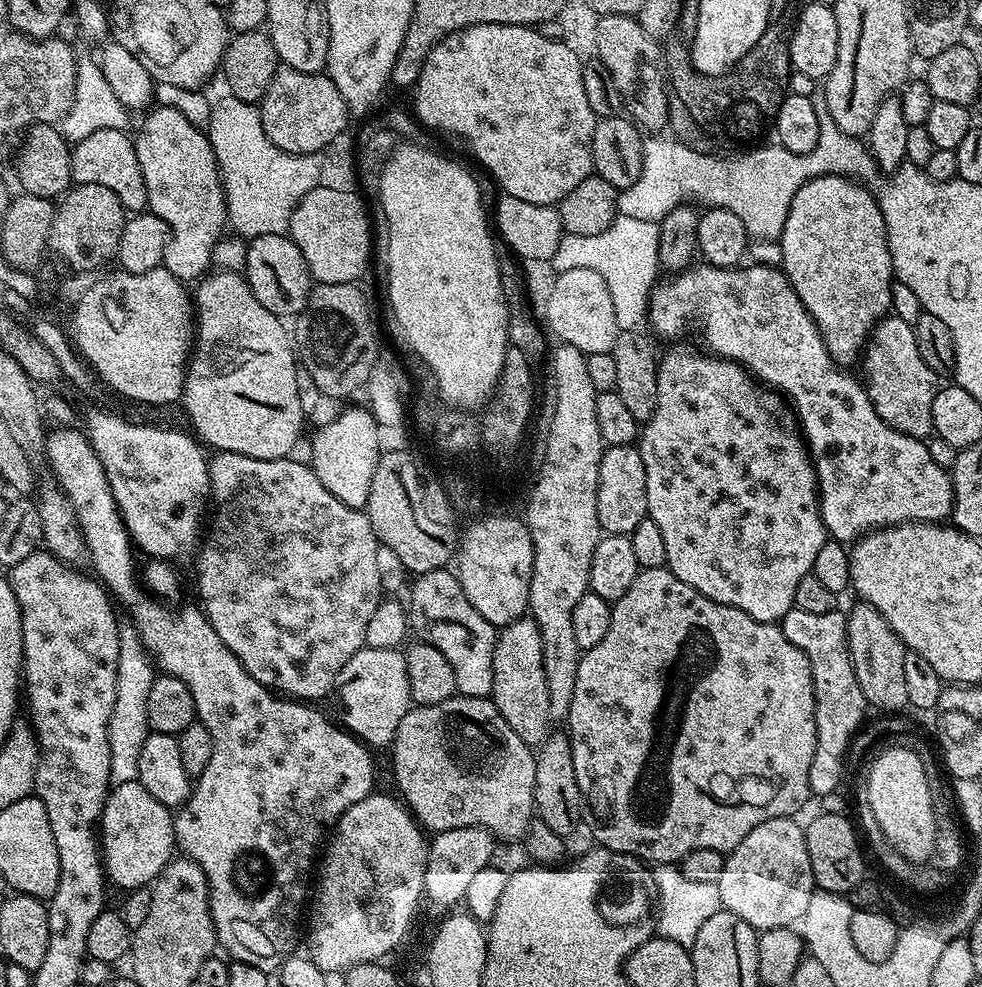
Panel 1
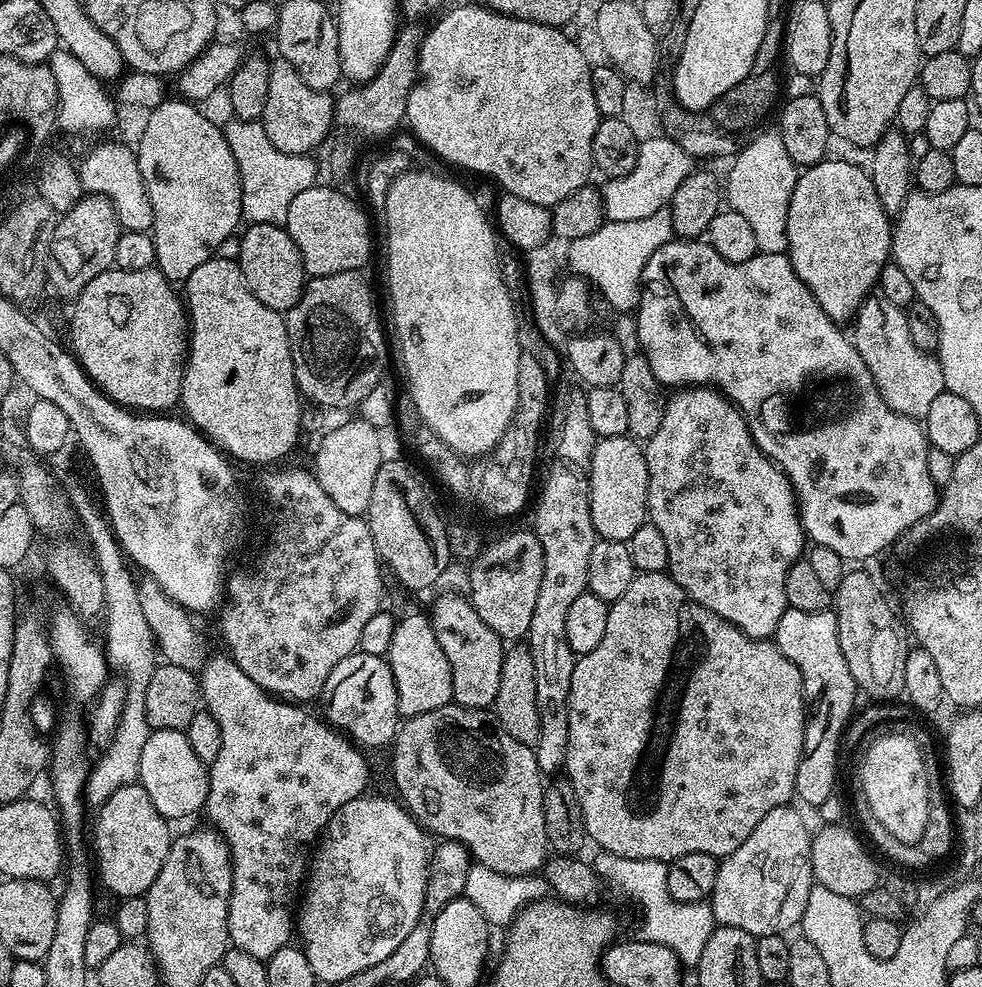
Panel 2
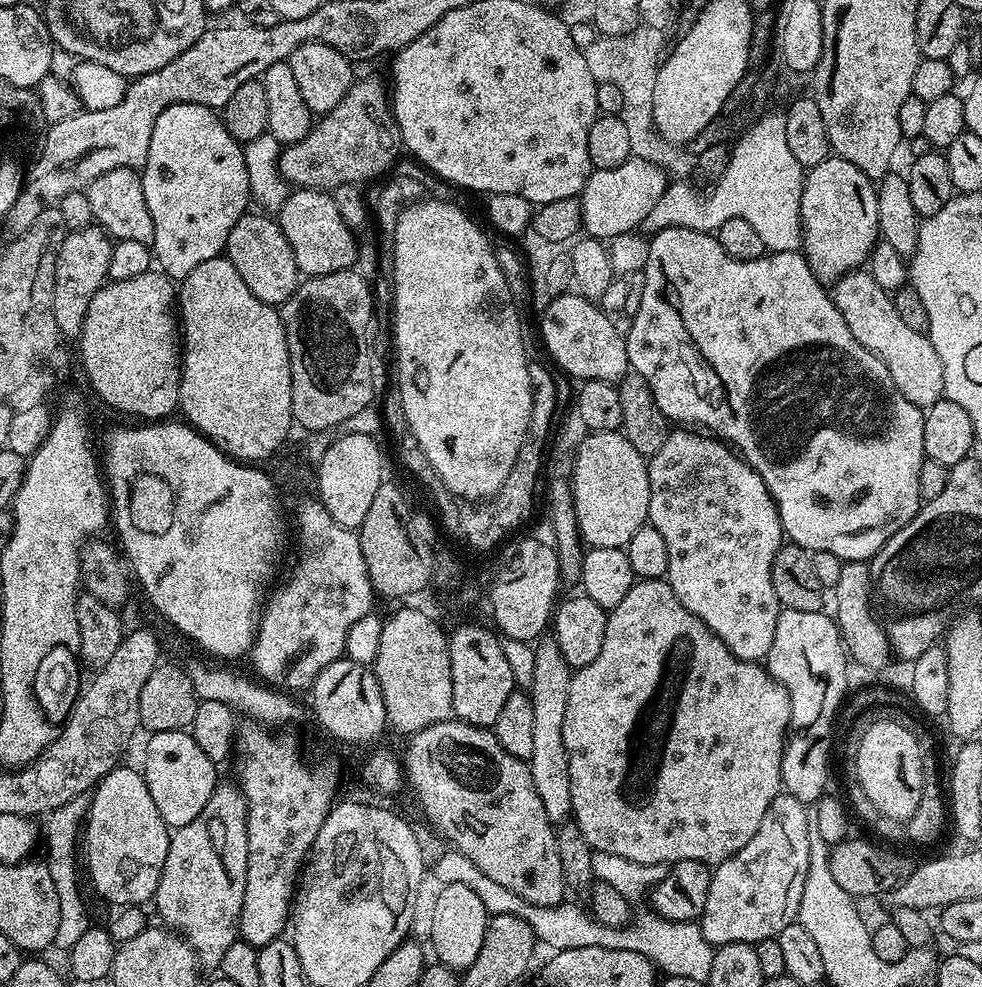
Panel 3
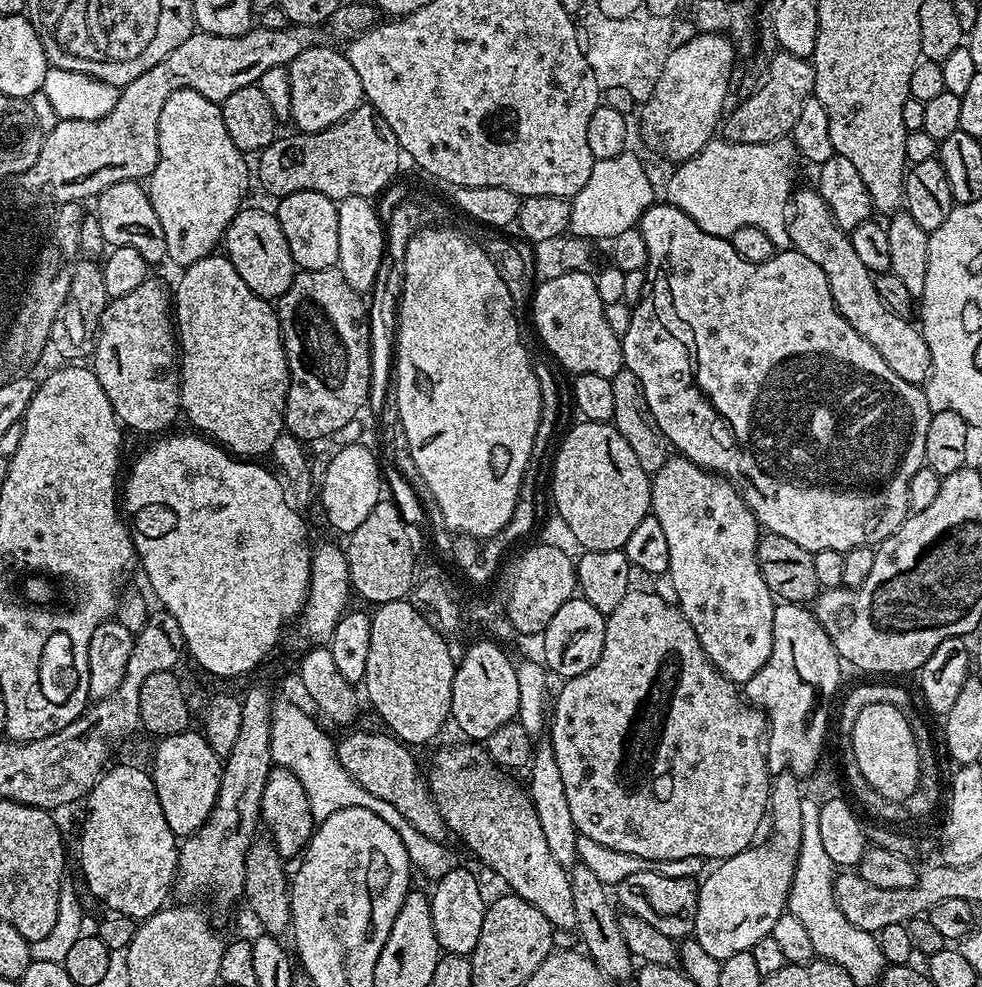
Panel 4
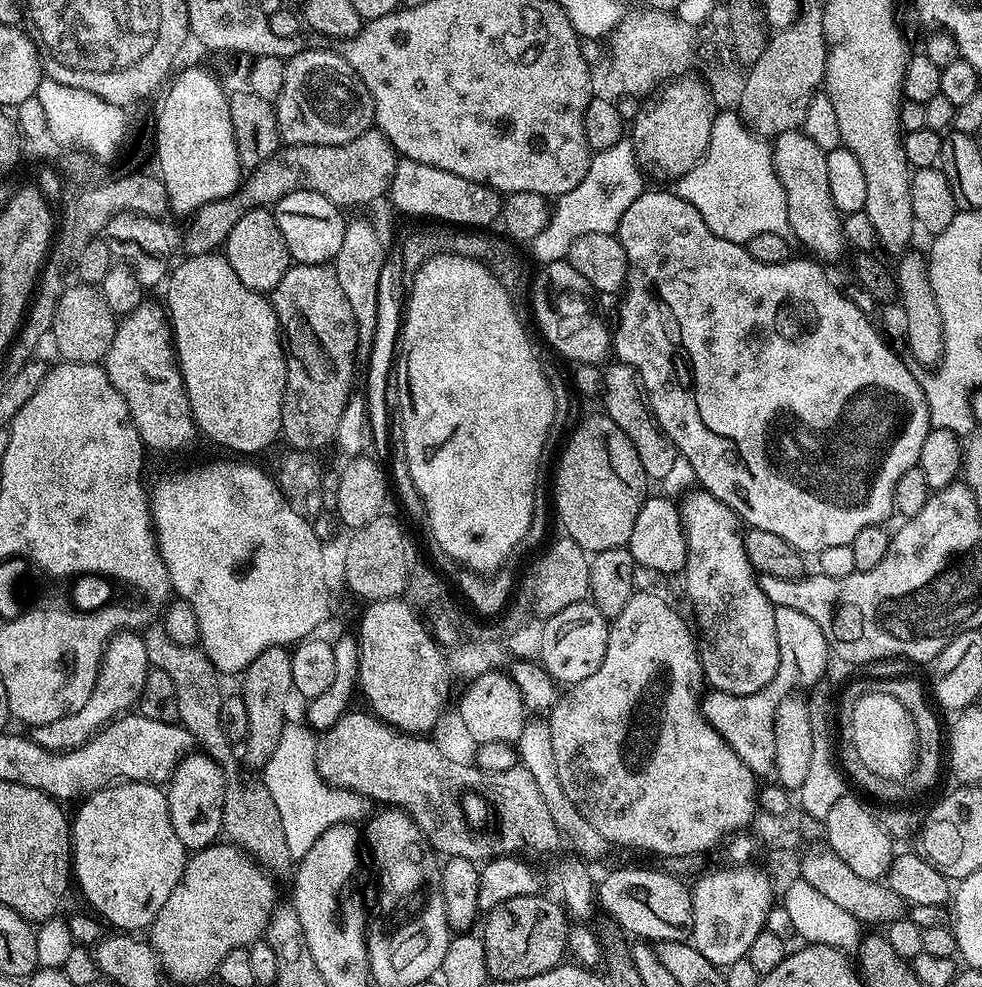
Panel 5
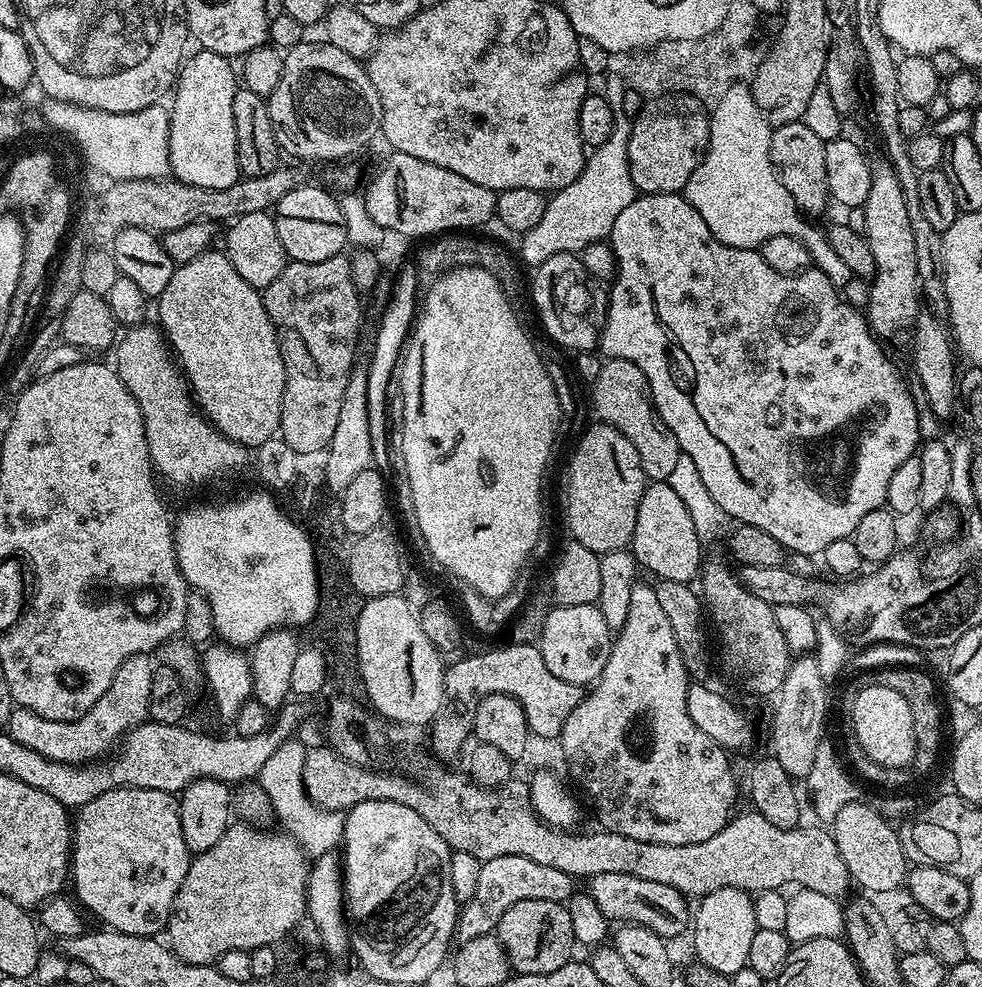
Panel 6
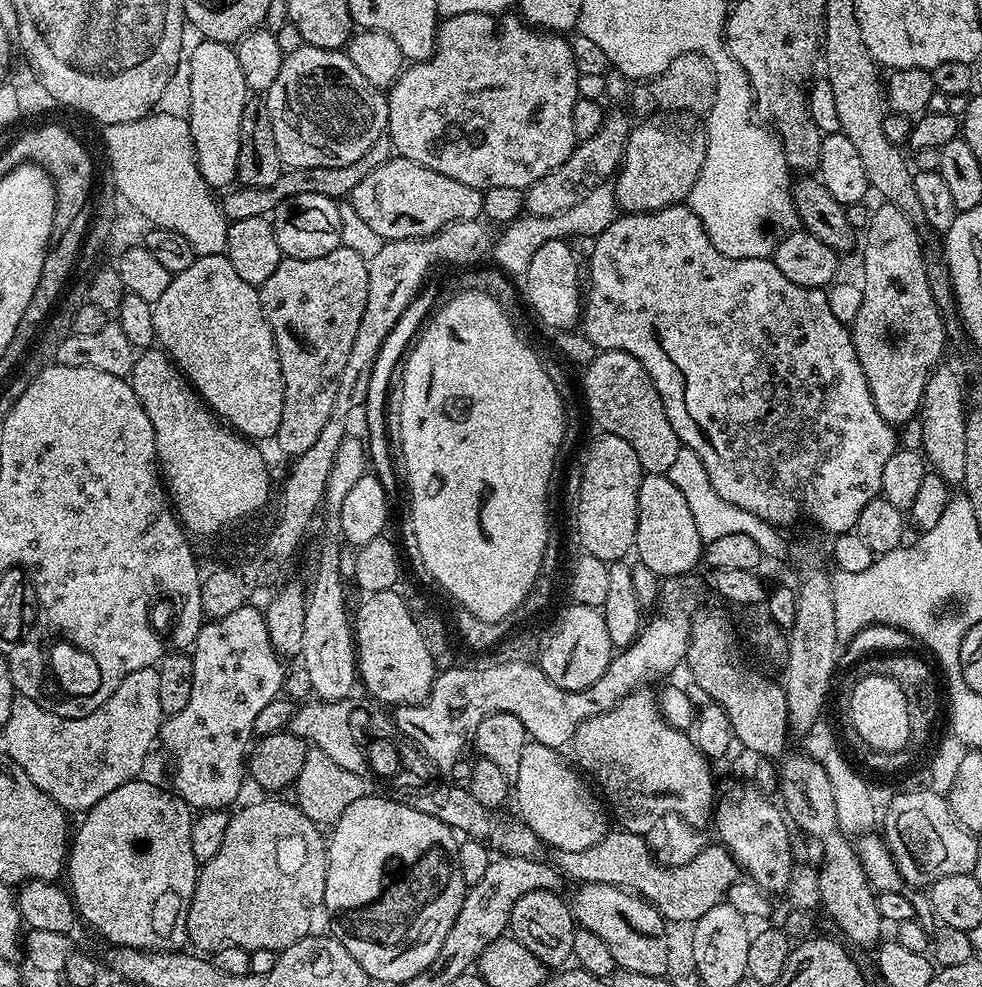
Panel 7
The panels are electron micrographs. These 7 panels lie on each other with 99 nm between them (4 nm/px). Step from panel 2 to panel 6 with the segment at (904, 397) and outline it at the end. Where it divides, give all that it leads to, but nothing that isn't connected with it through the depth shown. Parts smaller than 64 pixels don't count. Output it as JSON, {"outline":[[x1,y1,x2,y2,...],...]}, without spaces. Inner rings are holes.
{"outline":[[803,122,783,124,773,127,770,138,770,162,776,168,776,176,790,190,790,198,794,198,797,208,808,218,817,218,830,204,827,186,825,140,810,131,810,126]]}

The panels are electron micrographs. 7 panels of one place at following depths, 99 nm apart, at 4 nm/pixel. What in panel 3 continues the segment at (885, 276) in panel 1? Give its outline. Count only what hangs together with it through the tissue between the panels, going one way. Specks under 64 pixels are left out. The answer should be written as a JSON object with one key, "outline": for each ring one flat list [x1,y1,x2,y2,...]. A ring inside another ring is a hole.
{"outline":[[835,154,809,169,800,199,800,231,804,257,817,280,835,282,848,272,857,271,867,261,880,236,877,194,873,181,862,174,862,170,858,170,853,163]]}

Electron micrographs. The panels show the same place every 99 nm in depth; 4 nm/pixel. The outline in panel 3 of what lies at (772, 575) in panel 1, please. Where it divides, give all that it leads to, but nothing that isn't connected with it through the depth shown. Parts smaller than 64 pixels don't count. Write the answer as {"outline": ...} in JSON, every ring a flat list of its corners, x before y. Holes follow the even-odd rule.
{"outline":[[696,430,669,431,666,442,662,442,662,446,650,457,647,465,648,485,650,486,648,520,651,527,656,528,658,534,662,534,662,538,666,538,666,550,668,551,666,582,674,590,674,594,680,600,680,605,701,620,739,660,763,661,770,650,770,642,774,642,774,626,778,622,778,614,782,610,778,602,778,594,774,594,774,586,772,585,772,563,778,554,780,545,786,540,784,528,780,525,780,515,776,509,776,504,766,490,766,482,754,468,751,468,744,461,743,456,733,451,727,443,721,442,711,435,701,434]]}

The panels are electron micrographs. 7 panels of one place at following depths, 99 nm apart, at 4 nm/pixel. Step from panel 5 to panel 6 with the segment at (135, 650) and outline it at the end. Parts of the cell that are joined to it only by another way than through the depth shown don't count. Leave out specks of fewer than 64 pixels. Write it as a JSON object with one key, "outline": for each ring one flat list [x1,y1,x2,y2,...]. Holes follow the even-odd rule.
{"outline":[[139,652,136,656,126,658,122,662,122,666,118,666,118,670,114,674,114,682,110,682,110,690,106,690,106,694,102,694,102,698,98,698,98,702,94,702,94,706,90,710,86,710,86,714,82,714,82,718,78,718,74,722,58,722,50,718,42,718,25,708,13,707,8,716,6,735,14,738,14,742,20,742,22,746,26,746,54,762,90,764,99,761,101,758,107,757,133,728,148,720,150,682,154,679,156,667,158,667,157,661,146,652]]}

